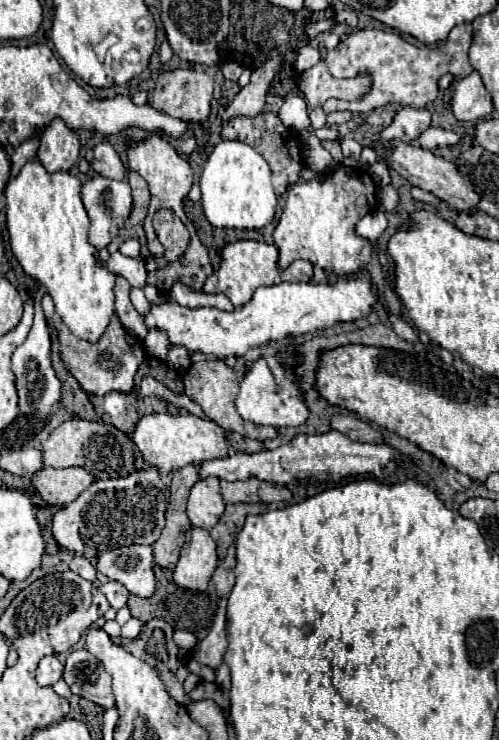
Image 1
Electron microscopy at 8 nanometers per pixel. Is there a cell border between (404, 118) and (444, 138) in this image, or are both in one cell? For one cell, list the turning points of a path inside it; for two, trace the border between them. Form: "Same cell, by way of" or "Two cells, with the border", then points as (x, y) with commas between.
Two cells, with the border (415, 143), (417, 137), (419, 137), (419, 135), (421, 135), (423, 131), (426, 131), (430, 126), (432, 126)

